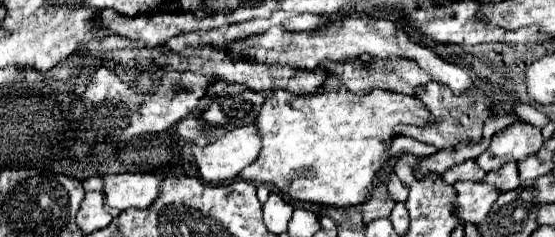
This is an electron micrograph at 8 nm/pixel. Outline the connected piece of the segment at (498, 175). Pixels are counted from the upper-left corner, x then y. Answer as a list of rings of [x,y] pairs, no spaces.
[[[514,161],[502,165],[502,167],[496,169],[496,171],[486,173],[484,179],[486,179],[486,183],[494,185],[494,187],[500,189],[500,191],[510,191],[510,189],[516,189],[516,187],[520,185],[520,179],[518,179],[518,167],[516,167]]]

